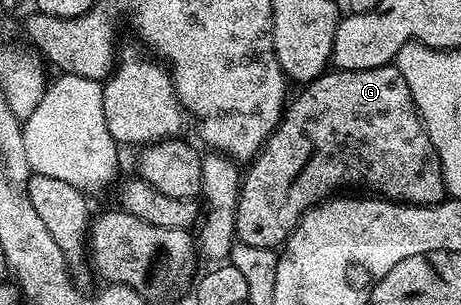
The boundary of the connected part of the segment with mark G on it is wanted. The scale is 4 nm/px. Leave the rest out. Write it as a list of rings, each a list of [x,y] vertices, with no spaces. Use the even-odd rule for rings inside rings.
[[[398,67],[370,68],[369,70],[328,70],[316,80],[310,81],[307,88],[299,97],[292,99],[286,105],[283,119],[273,130],[273,134],[263,143],[263,149],[256,154],[255,159],[246,165],[239,185],[239,201],[235,211],[235,239],[245,246],[265,246],[278,249],[286,244],[291,236],[291,231],[297,226],[297,222],[303,215],[318,204],[319,201],[334,197],[340,190],[359,190],[355,188],[368,188],[368,193],[379,198],[390,198],[409,204],[438,204],[444,199],[443,167],[441,158],[429,138],[429,134],[423,125],[423,119],[419,117],[417,106],[413,102],[413,94],[405,82],[405,78],[399,73]]]

